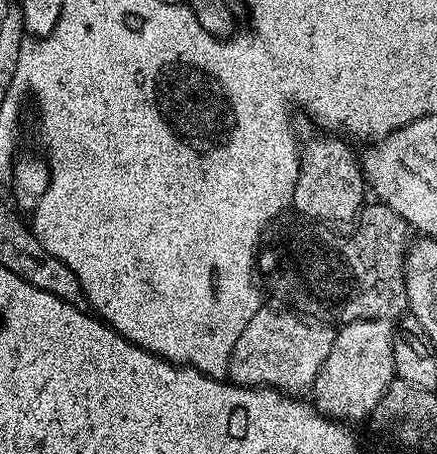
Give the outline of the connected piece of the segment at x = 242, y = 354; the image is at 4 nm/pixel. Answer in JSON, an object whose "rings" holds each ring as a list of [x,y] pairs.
{"rings":[[[263,308],[248,320],[248,328],[240,332],[240,340],[236,340],[236,348],[232,348],[229,381],[240,386],[273,386],[283,394],[295,396],[301,395],[301,390],[309,391],[313,387],[320,364],[324,364],[328,352],[332,352],[335,327],[311,320],[293,309],[285,309]]]}

